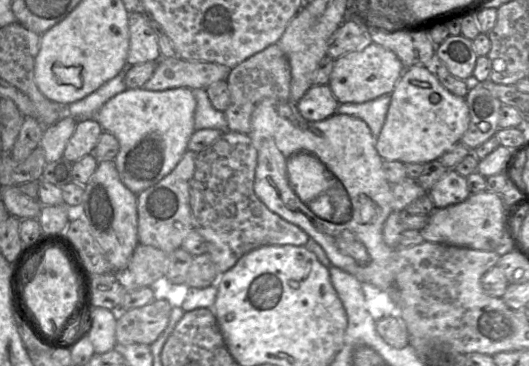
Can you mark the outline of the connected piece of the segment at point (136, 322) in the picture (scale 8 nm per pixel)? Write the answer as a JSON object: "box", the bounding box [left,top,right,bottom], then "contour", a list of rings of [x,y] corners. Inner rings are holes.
{"box":[117,300,172,345],"contour":[[[154,300],[139,308],[117,313],[118,345],[152,345],[169,323],[172,306],[166,300]]]}

